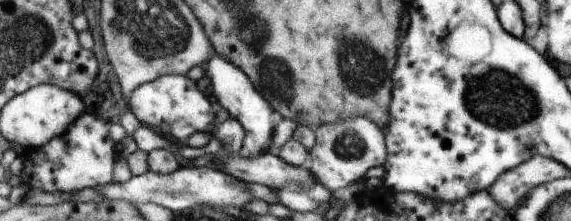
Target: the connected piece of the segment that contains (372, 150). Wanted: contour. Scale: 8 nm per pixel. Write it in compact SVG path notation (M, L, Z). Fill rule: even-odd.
M346 118L331 124L322 124L314 128L315 144L308 152L307 168L315 182L330 191L345 188L359 180L372 166L383 166L387 160L386 140L377 124L368 118Z

